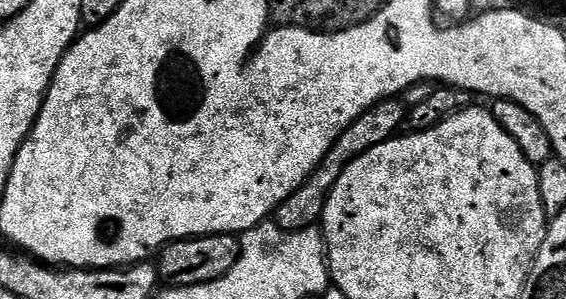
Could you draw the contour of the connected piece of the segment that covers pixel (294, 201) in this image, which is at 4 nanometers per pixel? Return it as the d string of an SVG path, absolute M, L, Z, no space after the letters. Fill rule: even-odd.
M398 97L384 98L371 110L366 110L364 114L351 125L344 134L336 140L333 148L321 160L321 164L311 175L310 179L303 183L301 189L293 192L281 203L273 215L275 225L280 226L282 230L309 230L320 225L323 209L327 203L329 192L337 184L341 172L357 156L369 152L369 148L377 148L377 144L389 141L396 137L404 129L407 121L408 107L404 106ZM400 129L400 130L399 130Z

